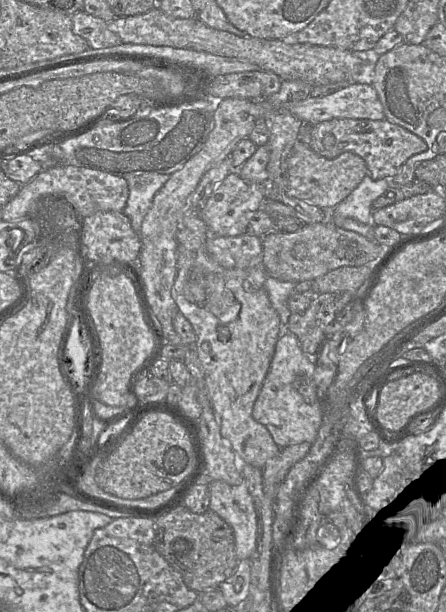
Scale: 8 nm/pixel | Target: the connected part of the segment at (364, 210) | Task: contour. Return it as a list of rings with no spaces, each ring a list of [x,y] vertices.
[[[366,175],[361,183],[332,211],[326,211],[326,220],[334,216],[352,218],[363,224],[372,224],[372,204],[391,187],[391,179],[373,180]]]

